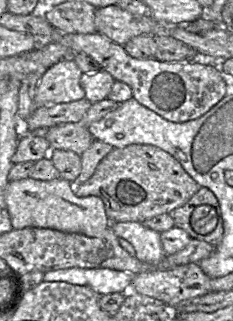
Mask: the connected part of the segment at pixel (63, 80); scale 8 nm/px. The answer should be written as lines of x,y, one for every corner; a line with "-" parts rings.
72,57
50,66
41,75
35,89
36,105
66,103
85,98
80,83
82,73

